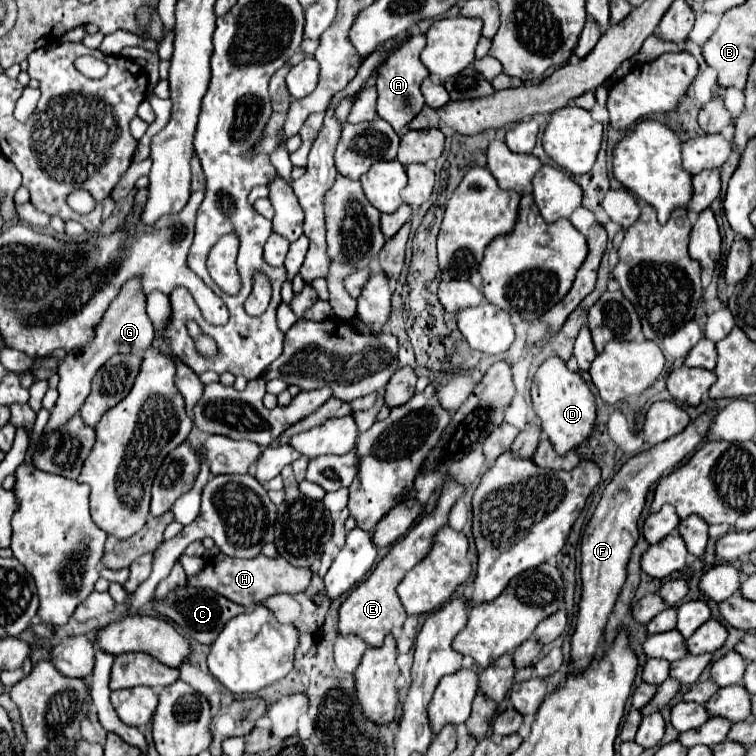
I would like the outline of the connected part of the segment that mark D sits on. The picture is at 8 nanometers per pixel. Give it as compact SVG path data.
M548 357L540 365L532 385L532 405L534 413L542 423L542 431L548 435L558 455L566 455L568 451L578 449L594 429L596 423L594 395L586 381L582 379L582 375L568 371L566 363L558 357Z

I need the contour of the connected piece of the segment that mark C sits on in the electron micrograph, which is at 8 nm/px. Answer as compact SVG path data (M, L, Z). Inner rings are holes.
M190 585L186 587L178 587L174 591L170 591L164 599L154 599L152 601L152 609L160 615L160 617L166 617L170 623L174 623L178 629L186 631L190 637L194 637L196 641L200 643L206 643L210 645L222 631L222 627L236 615L244 613L246 609L238 603L232 603L230 599L210 591L210 589L194 589ZM180 599L182 599L182 605L180 605Z

